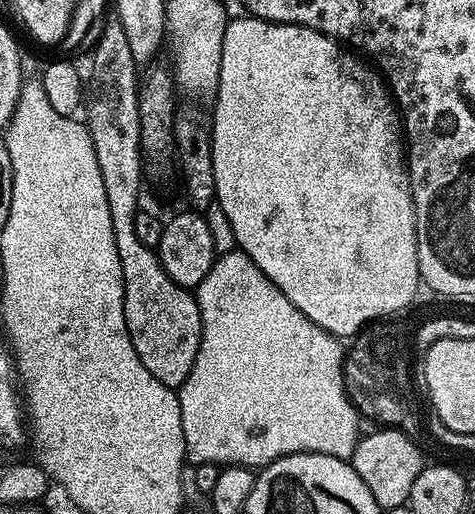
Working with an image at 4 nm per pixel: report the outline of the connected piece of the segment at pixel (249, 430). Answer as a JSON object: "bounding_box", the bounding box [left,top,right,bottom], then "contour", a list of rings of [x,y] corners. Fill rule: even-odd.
{"bounding_box":[178,251,358,467],"contour":[[[233,251],[219,254],[209,273],[194,292],[198,311],[202,315],[202,339],[198,355],[194,359],[194,367],[190,367],[190,375],[180,384],[178,390],[187,460],[193,466],[215,462],[220,467],[230,465],[263,467],[291,453],[321,453],[345,459],[351,458],[358,440],[358,432],[356,433],[358,412],[348,400],[347,391],[344,389],[345,346],[325,329],[318,327],[318,323],[306,319],[306,315],[302,315],[302,311],[298,311],[298,307],[294,307],[294,303],[290,303],[290,299],[286,299],[286,295],[282,295],[282,291],[278,291],[278,287],[274,287],[270,279],[266,279],[266,275],[262,275],[262,271],[258,271],[258,267],[245,253]]]}

